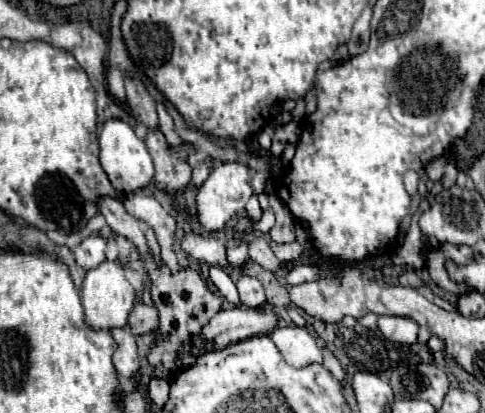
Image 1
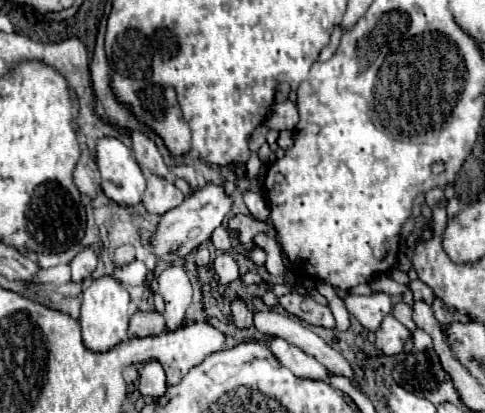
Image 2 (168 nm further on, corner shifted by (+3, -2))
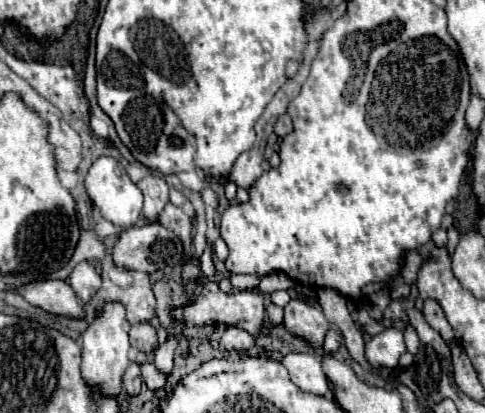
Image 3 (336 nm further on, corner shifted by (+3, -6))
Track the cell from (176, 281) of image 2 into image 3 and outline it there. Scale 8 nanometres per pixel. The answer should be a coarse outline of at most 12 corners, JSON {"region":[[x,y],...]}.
{"region":[[172,336],[156,348],[154,366],[170,374],[178,338]]}

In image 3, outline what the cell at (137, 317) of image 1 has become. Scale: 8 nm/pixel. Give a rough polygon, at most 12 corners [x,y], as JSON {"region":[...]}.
{"region":[[148,322],[130,328],[130,344],[150,354],[158,348],[156,330]]}

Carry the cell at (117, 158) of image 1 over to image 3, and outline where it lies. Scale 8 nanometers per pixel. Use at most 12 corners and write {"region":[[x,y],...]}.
{"region":[[108,156],[84,180],[86,194],[114,226],[130,228],[142,192]]}

